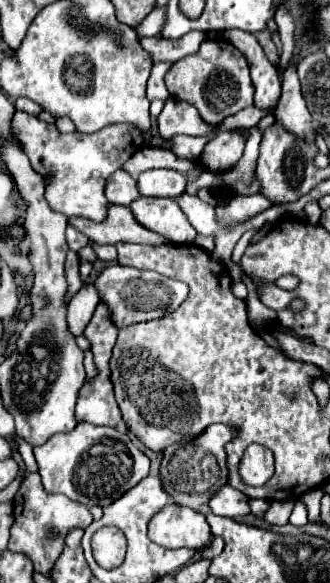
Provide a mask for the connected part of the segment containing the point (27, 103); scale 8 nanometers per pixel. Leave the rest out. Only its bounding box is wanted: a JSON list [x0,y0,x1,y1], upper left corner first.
[16,97,42,115]

